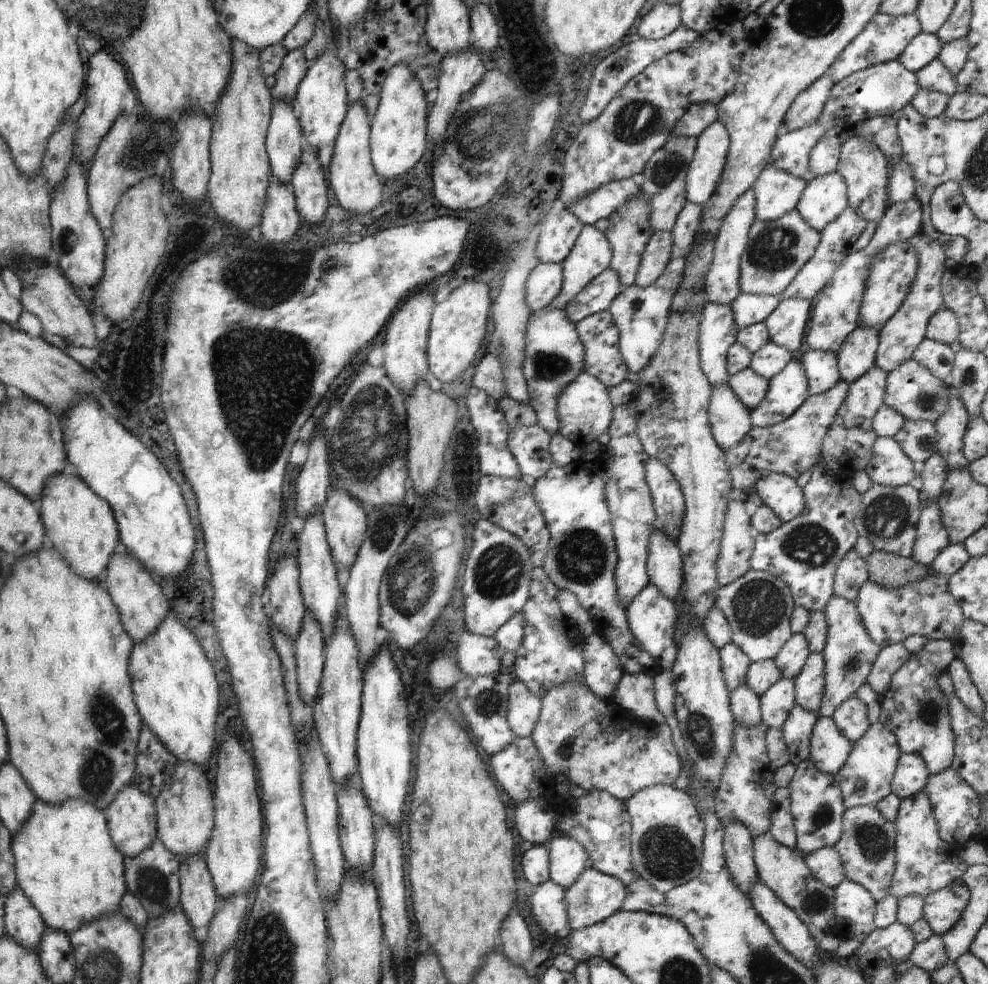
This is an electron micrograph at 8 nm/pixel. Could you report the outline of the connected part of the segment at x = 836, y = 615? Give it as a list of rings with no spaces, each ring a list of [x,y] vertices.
[[[832,594],[823,611],[828,630],[822,652],[825,662],[825,689],[818,715],[831,717],[838,706],[850,697],[854,697],[860,686],[867,683],[868,674],[882,648],[866,632],[855,602],[848,602],[846,598]]]

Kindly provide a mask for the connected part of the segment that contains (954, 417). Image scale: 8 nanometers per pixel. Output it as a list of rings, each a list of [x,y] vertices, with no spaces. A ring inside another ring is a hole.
[[[950,386],[949,389],[950,400],[946,412],[942,414],[942,418],[938,418],[935,427],[938,440],[937,453],[940,458],[946,460],[948,472],[952,472],[969,464],[962,452],[962,438],[971,416],[966,412],[957,393]]]

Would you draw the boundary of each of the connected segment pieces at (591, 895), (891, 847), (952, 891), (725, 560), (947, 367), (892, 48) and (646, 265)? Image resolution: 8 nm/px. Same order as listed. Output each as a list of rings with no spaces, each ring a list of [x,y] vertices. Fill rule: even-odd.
[[[592,867],[582,872],[580,878],[565,890],[566,914],[572,931],[592,926],[616,912],[622,910],[624,898],[626,898],[626,886],[613,876],[602,874]]]
[[[864,805],[846,809],[843,814],[842,838],[833,846],[840,855],[845,878],[864,886],[880,902],[890,895],[891,880],[895,871],[895,836],[893,822],[880,814],[876,805]]]
[[[962,879],[923,898],[923,917],[936,935],[946,934],[946,931],[954,928],[962,916],[962,910],[966,908],[968,898],[970,892]]]
[[[732,489],[728,496],[726,520],[722,527],[722,542],[716,562],[716,574],[720,587],[729,585],[750,570],[750,558],[754,550],[755,536],[759,534],[752,526],[742,502],[742,493]]]
[[[924,339],[914,350],[913,359],[930,370],[936,378],[947,382],[953,369],[955,352],[946,343]]]
[[[878,12],[874,18],[870,19],[870,22],[866,23],[866,28],[842,50],[832,66],[828,68],[827,75],[832,78],[835,85],[859,70],[896,60],[908,44],[912,42],[912,39],[921,33],[921,30],[920,20],[915,13],[890,16],[890,14]]]
[[[653,232],[646,243],[636,274],[635,284],[650,286],[660,278],[671,259],[672,232]]]

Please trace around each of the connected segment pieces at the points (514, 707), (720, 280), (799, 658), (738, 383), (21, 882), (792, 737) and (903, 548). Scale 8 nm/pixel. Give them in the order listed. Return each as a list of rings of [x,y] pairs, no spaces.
[[[513,680],[508,690],[508,702],[507,720],[514,736],[530,737],[542,710],[538,695],[532,694],[519,680]]]
[[[754,190],[746,191],[738,198],[738,202],[734,202],[734,206],[730,208],[728,216],[722,220],[720,230],[716,234],[716,242],[714,242],[714,256],[708,268],[708,274],[705,280],[705,294],[708,303],[732,304],[740,292],[740,258],[742,252],[746,248],[748,242],[748,234],[752,223],[756,220],[756,196]]]
[[[804,633],[791,634],[788,642],[782,646],[782,650],[775,658],[782,678],[795,679],[802,672],[802,667],[810,653]]]
[[[750,367],[729,375],[728,386],[749,411],[756,410],[766,396],[770,381],[758,376]]]
[[[36,798],[30,818],[26,818],[18,832],[11,835],[11,849],[15,858],[17,886],[38,910],[48,928],[70,935],[78,930],[78,926],[119,910],[122,896],[127,891],[125,866],[120,850],[112,842],[104,810],[96,810],[80,800],[52,803]]]
[[[795,704],[782,727],[789,757],[794,765],[811,758],[810,745],[813,726],[819,716]]]
[[[872,483],[870,489],[861,496],[861,505],[854,517],[858,536],[868,538],[874,550],[884,550],[904,558],[911,558],[922,509],[922,494],[918,489],[911,484],[892,488]]]

